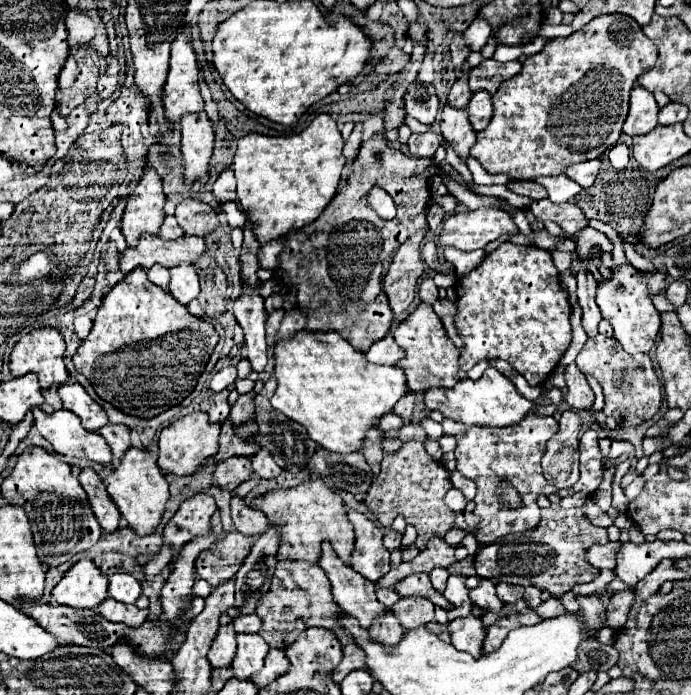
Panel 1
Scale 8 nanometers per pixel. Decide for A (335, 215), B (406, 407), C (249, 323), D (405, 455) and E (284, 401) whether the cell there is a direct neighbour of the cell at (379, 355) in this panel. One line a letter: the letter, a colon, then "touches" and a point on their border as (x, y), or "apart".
A: touches (376, 340)
B: apart
C: apart
D: apart
E: touches (377, 363)

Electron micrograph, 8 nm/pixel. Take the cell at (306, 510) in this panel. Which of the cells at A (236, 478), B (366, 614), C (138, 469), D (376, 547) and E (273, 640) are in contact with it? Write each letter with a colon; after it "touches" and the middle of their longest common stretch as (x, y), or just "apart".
A: apart
B: touches (333, 550)
C: apart
D: touches (354, 533)
E: touches (298, 561)

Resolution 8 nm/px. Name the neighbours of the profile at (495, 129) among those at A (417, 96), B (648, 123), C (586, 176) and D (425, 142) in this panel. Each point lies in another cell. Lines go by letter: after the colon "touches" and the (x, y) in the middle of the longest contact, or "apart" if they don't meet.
A: apart
B: touches (628, 107)
C: touches (580, 161)
D: apart

